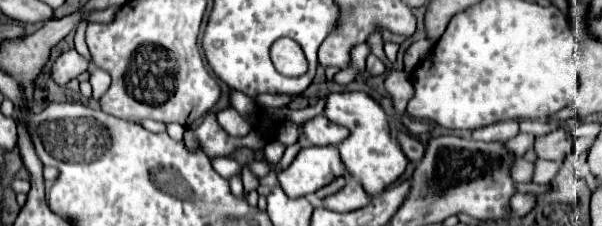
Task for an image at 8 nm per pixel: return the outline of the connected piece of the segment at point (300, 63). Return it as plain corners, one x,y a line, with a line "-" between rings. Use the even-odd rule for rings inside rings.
290,37
276,39
270,47
270,56
276,70
285,76
301,76
308,69
302,47

